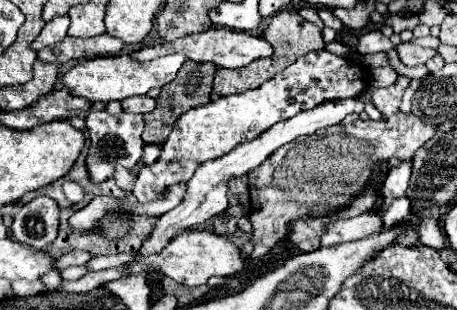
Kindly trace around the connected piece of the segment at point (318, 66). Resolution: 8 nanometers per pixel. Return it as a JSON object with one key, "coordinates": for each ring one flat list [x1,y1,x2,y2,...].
{"coordinates":[[326,49,312,51,296,59,296,63,292,63,282,73,278,73,276,77,272,77,254,91,218,97,202,107,190,109,176,121,168,141,162,145,160,159,140,169,132,195,140,203,154,201,170,185,188,181,200,163,230,153,236,145,256,139,278,121,290,119,300,111,314,109,316,105,326,101,338,101,360,95,368,87,368,71,370,69,360,61,356,63,346,57,332,55]]}

